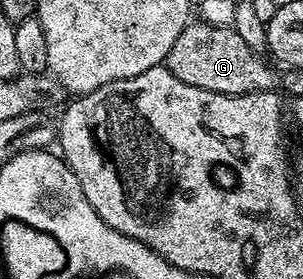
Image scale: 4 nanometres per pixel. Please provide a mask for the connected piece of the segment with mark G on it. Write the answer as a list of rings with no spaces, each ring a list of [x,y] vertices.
[[[197,19],[175,39],[175,47],[171,47],[163,64],[175,79],[183,79],[183,83],[191,83],[191,87],[203,87],[203,91],[223,95],[247,95],[267,93],[274,88],[277,81],[274,66],[265,60],[262,54],[251,51],[232,27],[211,27],[206,21]]]

